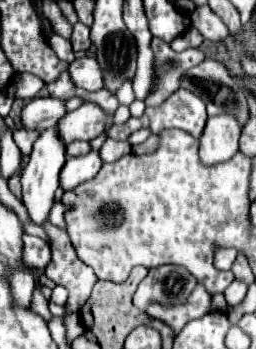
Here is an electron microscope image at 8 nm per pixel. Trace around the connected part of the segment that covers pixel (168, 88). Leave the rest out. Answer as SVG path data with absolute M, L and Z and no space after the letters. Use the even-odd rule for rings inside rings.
M153 38L151 48L157 56L159 72L157 72L157 88L153 90L151 96L147 96L145 104L159 106L167 96L171 96L179 88L179 78L183 76L183 72L189 70L191 66L199 64L205 58L205 54L197 48L191 48L185 52L175 52L171 48L171 42L165 42L159 38Z

